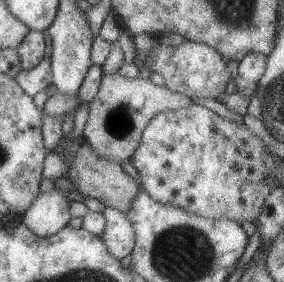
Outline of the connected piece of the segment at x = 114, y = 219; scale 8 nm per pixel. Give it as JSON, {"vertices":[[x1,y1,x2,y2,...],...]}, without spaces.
{"vertices":[[104,207,101,212,105,218,105,227,102,231,102,242,112,258,120,260,131,254,135,236,130,220,125,213,112,207]]}

